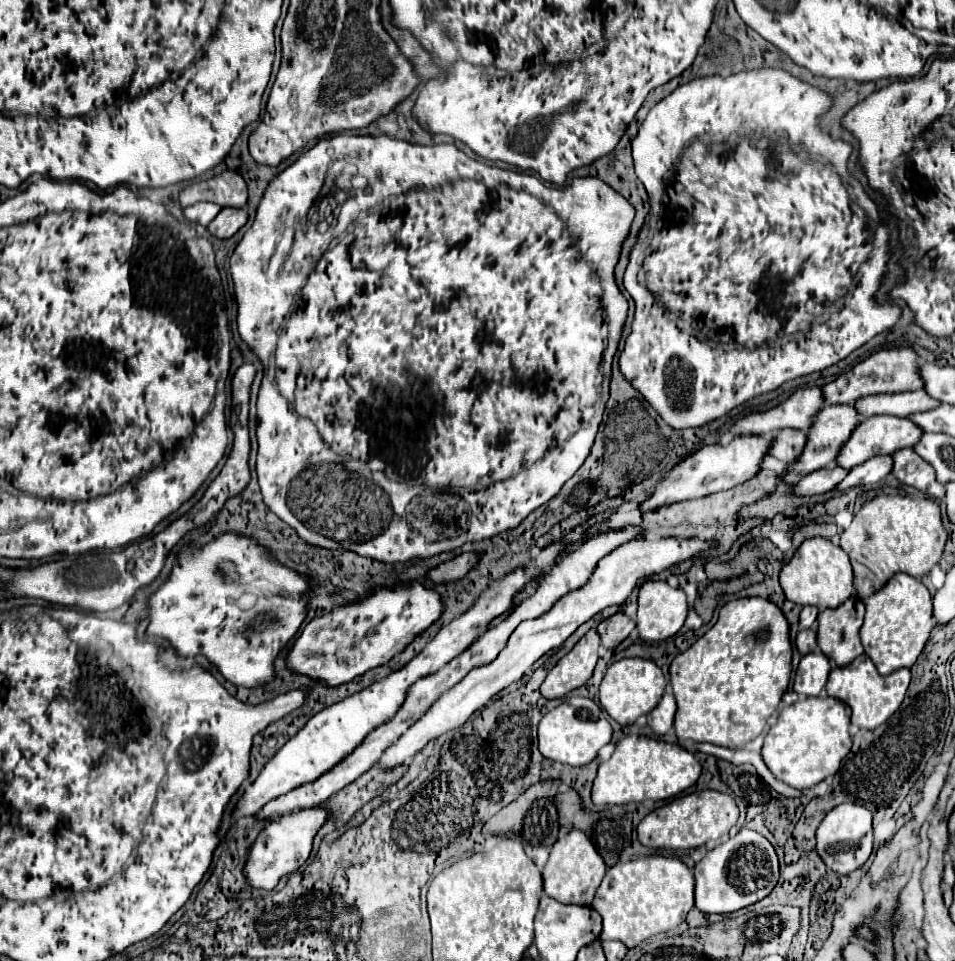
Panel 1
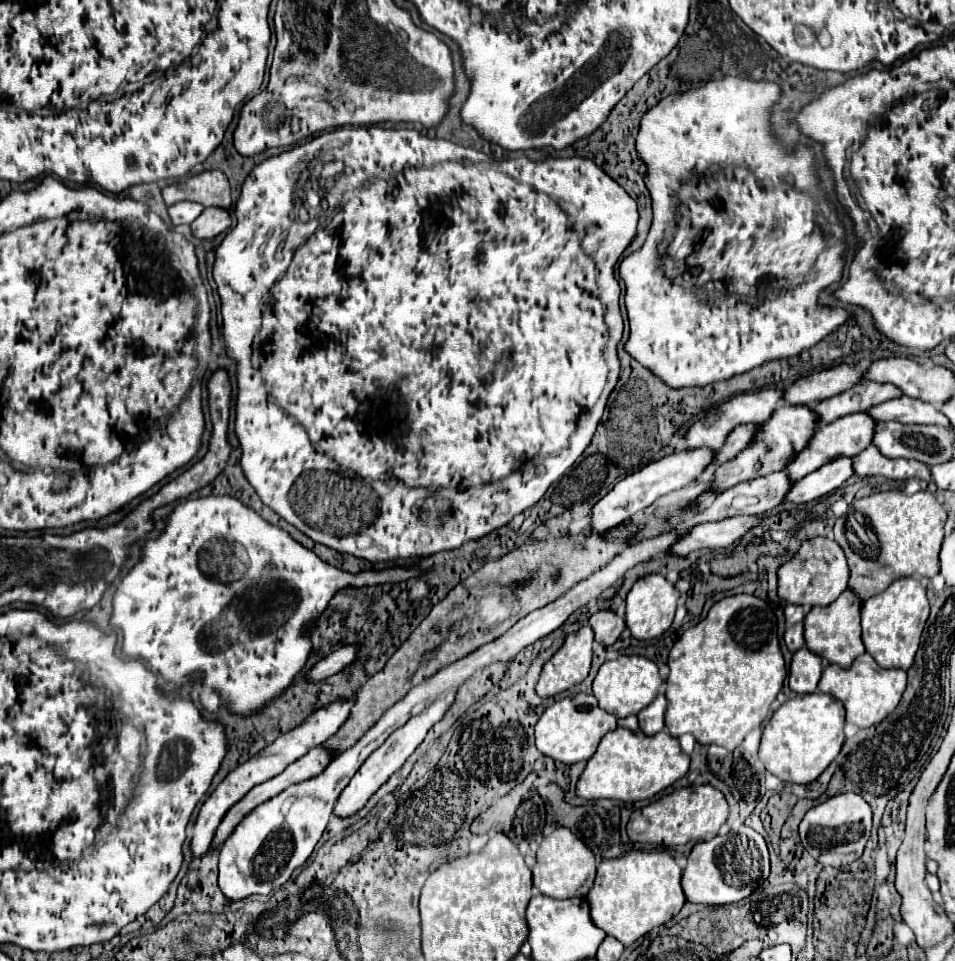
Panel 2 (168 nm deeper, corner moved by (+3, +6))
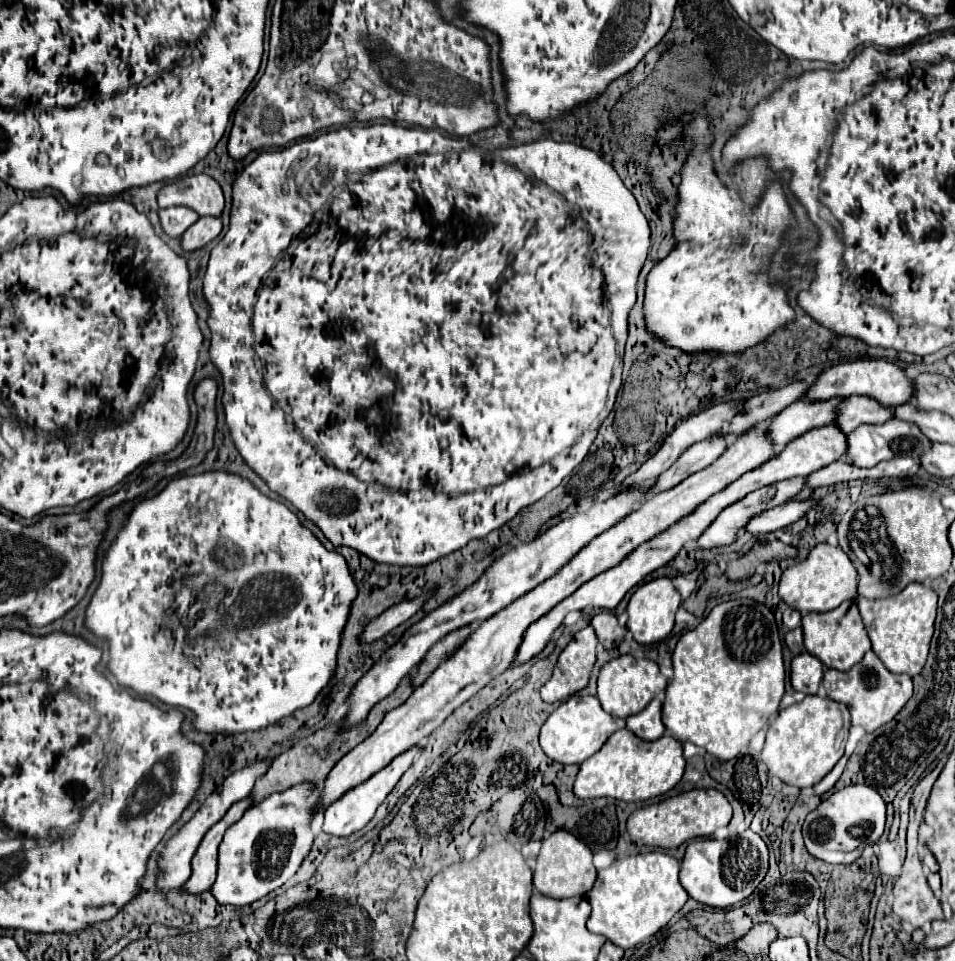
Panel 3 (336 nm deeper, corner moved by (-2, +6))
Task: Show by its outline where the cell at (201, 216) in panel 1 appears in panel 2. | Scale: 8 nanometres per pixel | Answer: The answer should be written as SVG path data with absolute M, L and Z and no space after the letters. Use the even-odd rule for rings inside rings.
M182 201L182 203L168 207L168 213L170 213L174 225L182 225L182 223L190 225L194 219L200 217L202 211L204 211L204 207L200 203L194 203L194 201Z

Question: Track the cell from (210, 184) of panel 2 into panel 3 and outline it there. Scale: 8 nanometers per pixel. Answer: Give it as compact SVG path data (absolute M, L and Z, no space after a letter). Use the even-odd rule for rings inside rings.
M189 175L175 183L165 185L157 193L157 203L161 209L173 205L185 205L197 211L199 217L205 215L219 217L225 205L219 183L209 175Z

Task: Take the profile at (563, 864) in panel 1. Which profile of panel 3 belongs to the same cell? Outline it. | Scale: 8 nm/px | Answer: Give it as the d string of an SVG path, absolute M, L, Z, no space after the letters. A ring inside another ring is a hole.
M555 831L549 839L543 841L541 851L537 855L537 867L533 871L533 885L539 893L555 899L563 897L575 897L575 895L585 895L597 877L597 871L591 861L593 853L587 845L577 841L571 833L567 831Z

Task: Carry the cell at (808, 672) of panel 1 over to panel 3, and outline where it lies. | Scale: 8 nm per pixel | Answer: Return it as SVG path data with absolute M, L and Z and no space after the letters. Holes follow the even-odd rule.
M803 651L791 661L791 685L795 691L815 695L823 679L823 663L811 653Z

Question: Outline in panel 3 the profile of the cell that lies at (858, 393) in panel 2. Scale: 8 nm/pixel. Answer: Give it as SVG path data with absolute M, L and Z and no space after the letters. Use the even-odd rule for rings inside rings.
M829 399L829 401L795 401L789 407L785 407L779 415L775 415L767 427L765 435L775 447L775 451L781 451L789 441L795 437L815 429L829 425L835 421L835 407L841 403L841 399Z

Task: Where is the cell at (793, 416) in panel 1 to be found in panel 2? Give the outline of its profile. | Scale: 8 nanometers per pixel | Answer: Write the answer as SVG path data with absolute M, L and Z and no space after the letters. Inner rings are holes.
M762 389L756 393L740 393L734 399L730 399L728 403L708 411L698 423L694 423L686 437L688 437L688 445L686 449L696 449L696 447L714 447L720 449L726 441L726 437L742 423L766 423L766 419L770 419L770 411L774 411L774 407L778 407L778 403L782 401L782 393L778 389Z

